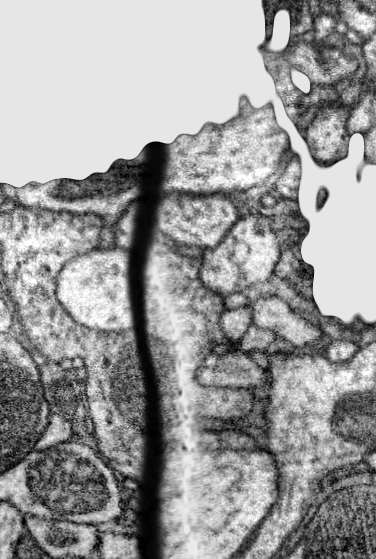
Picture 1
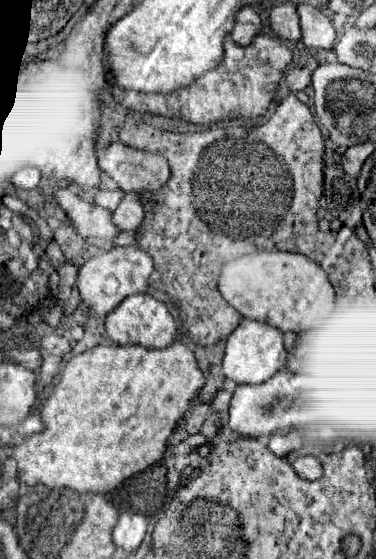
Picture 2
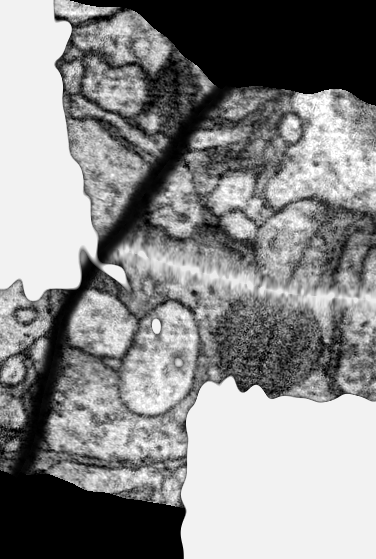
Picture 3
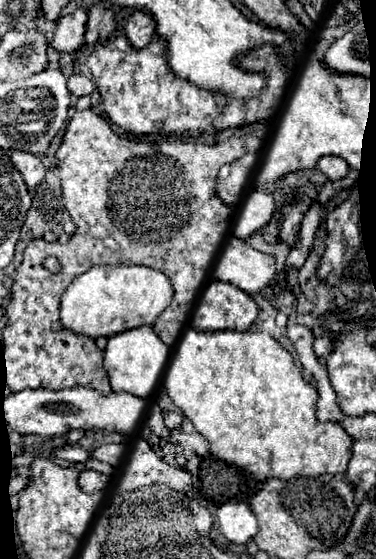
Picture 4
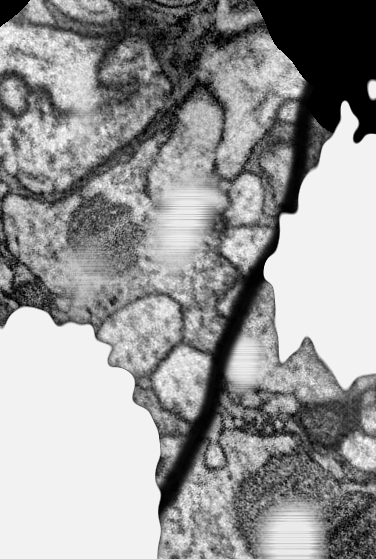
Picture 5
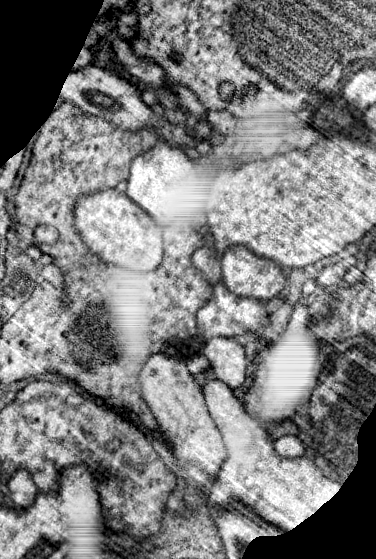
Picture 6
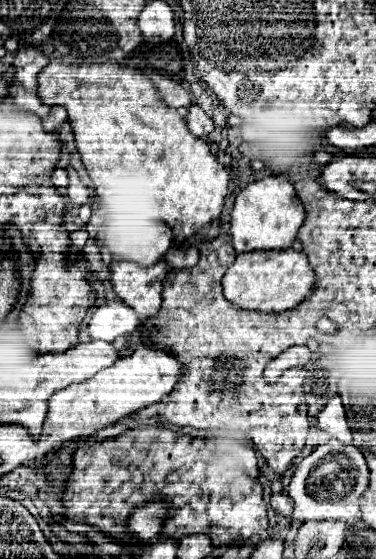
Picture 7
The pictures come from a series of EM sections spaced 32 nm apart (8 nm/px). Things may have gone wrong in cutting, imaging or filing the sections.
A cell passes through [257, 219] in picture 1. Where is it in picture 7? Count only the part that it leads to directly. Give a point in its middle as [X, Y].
[140, 288]

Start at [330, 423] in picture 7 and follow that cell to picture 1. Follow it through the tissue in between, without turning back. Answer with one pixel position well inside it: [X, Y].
[60, 430]

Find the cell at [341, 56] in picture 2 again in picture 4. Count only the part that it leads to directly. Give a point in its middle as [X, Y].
[23, 52]

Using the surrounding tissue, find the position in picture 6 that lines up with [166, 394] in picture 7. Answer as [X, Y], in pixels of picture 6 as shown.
[137, 384]

